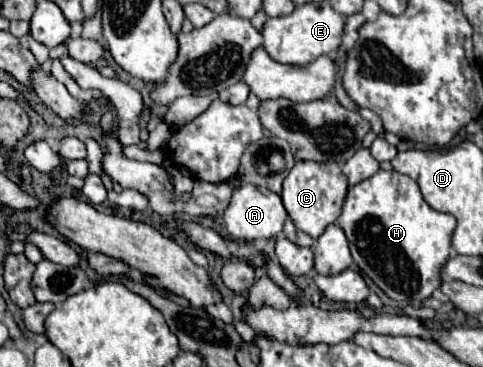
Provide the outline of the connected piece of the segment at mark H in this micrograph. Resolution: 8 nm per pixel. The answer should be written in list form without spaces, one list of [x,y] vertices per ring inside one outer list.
[[[377,171],[367,181],[349,187],[337,223],[349,239],[353,261],[389,299],[421,303],[439,289],[441,271],[451,253],[455,217],[431,209],[411,177]]]

